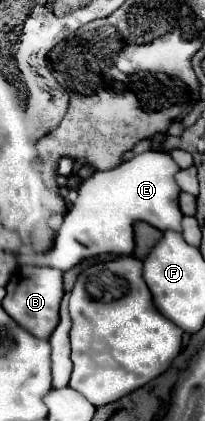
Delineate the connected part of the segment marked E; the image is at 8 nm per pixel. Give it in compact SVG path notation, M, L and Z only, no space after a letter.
M147 151L131 157L129 161L117 165L117 169L93 173L79 185L77 201L71 205L65 221L55 237L55 247L37 257L37 265L57 267L67 271L75 267L81 259L97 257L103 253L131 255L135 249L133 223L145 221L161 231L175 229L181 231L183 213L177 205L179 189L175 183L177 163L169 153Z

